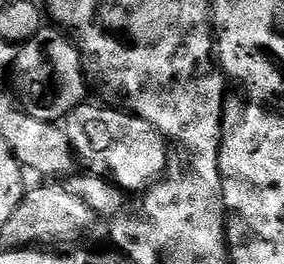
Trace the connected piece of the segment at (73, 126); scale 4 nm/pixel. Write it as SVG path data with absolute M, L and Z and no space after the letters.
M84 103L72 111L62 122L62 128L72 151L88 173L104 177L128 194L142 194L156 181L162 181L168 172L167 138L136 113L128 113L122 107L112 107L106 103L91 105Z

